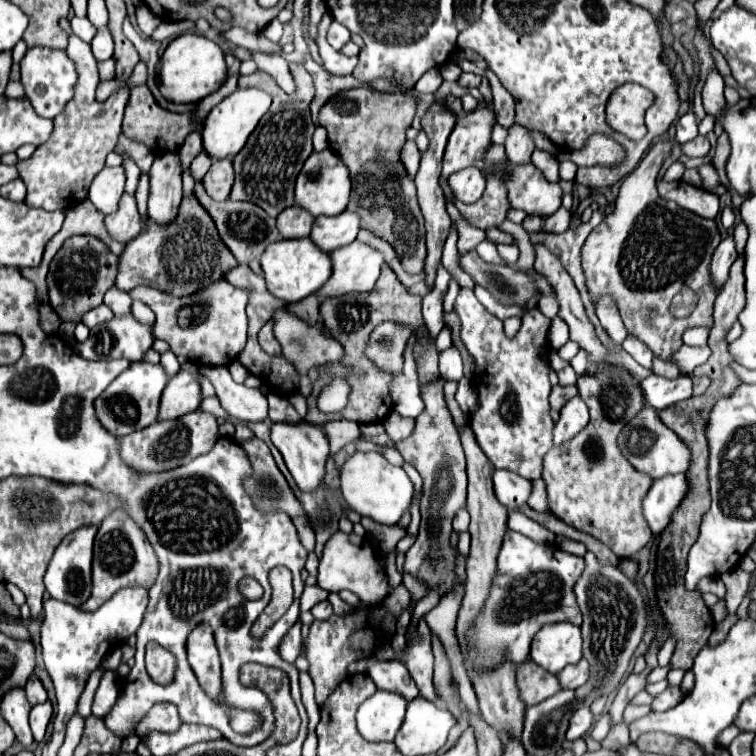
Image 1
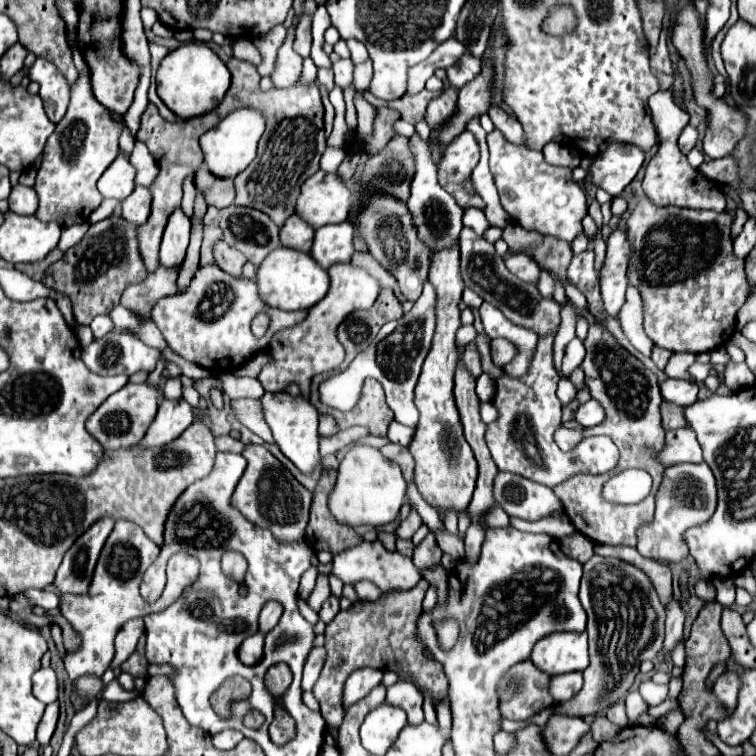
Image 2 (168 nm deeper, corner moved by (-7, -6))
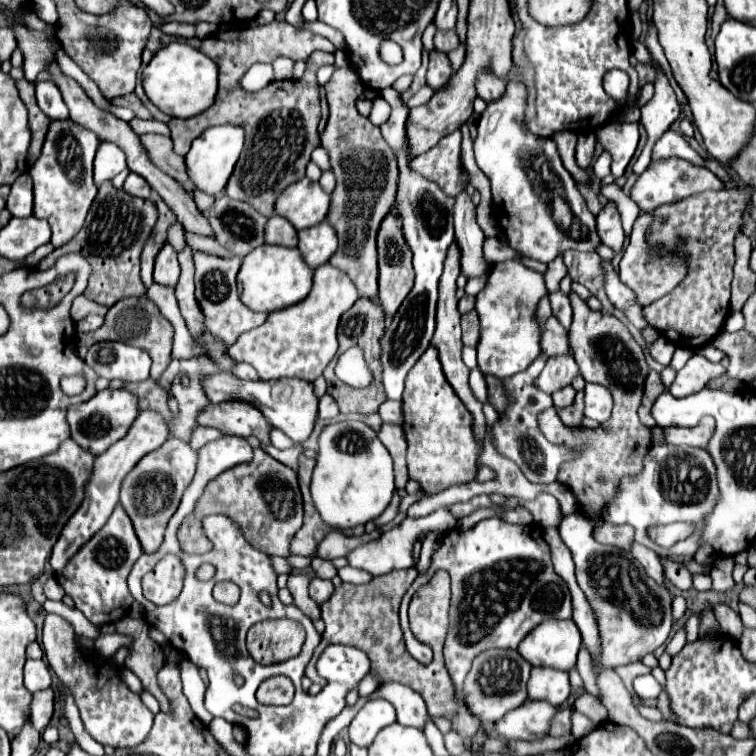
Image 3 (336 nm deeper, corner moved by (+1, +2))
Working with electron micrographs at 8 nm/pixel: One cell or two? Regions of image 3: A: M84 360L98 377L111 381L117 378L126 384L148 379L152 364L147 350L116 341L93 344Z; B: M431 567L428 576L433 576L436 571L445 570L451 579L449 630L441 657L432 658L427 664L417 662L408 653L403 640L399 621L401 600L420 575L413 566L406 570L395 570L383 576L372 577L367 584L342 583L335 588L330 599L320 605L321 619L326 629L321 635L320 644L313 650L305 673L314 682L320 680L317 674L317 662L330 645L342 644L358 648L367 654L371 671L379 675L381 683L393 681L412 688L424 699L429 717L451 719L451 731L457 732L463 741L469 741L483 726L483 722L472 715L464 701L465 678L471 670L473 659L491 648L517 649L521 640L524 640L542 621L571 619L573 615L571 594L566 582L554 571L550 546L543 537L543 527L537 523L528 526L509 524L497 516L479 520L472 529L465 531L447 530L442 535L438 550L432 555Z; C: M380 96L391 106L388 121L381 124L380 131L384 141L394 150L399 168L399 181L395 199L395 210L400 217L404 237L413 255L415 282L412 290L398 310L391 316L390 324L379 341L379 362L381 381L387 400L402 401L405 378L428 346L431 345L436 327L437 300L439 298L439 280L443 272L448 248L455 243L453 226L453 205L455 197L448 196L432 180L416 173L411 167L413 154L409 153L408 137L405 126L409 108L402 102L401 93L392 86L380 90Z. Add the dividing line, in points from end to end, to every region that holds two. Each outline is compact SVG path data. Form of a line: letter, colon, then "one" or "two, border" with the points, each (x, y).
A: one
B: two, border (441, 656), (445, 670), (453, 685), (454, 698), (458, 703), (451, 719)
C: one

